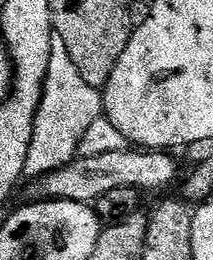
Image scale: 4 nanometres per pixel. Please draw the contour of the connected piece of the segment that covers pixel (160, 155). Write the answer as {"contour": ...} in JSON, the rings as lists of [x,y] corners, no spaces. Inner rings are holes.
{"contour":[[[127,149],[116,153],[100,153],[100,157],[78,158],[66,167],[56,169],[29,184],[30,196],[34,201],[67,199],[77,203],[94,205],[104,194],[114,189],[132,189],[141,193],[162,191],[178,179],[178,163],[173,154],[149,149]]]}

